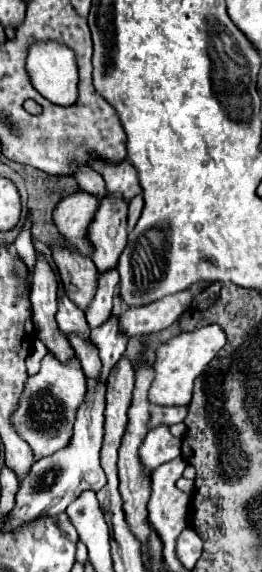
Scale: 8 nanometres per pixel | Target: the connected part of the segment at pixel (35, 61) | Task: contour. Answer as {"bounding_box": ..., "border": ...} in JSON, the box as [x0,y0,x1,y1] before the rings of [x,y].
{"bounding_box":[26,42,78,106],"border":[[[34,42],[28,48],[26,72],[30,76],[32,86],[52,104],[72,106],[78,100],[78,64],[76,54],[62,42]]]}

